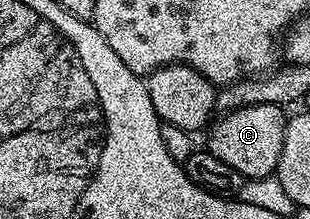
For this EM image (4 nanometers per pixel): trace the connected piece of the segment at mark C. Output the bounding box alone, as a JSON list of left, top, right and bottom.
[208,103,288,179]

